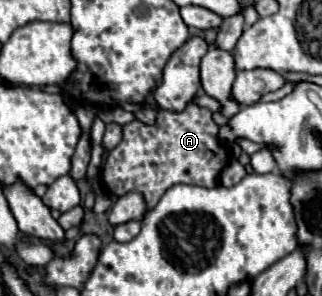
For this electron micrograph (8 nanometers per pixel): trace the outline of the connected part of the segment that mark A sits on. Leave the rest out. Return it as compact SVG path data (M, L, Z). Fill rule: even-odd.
M194 102L180 114L160 110L152 126L132 120L122 126L122 142L104 158L100 172L102 184L114 198L126 196L128 192L142 192L146 196L146 210L152 210L174 184L214 188L218 186L220 172L230 162L230 150L218 132L220 126L214 122L212 112Z

